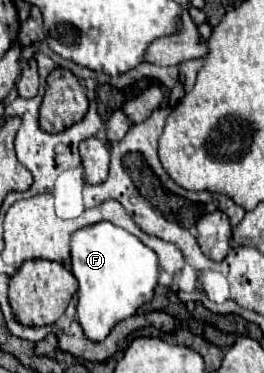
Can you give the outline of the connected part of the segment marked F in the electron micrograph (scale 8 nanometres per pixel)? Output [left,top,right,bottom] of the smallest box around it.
[71,221,159,343]

